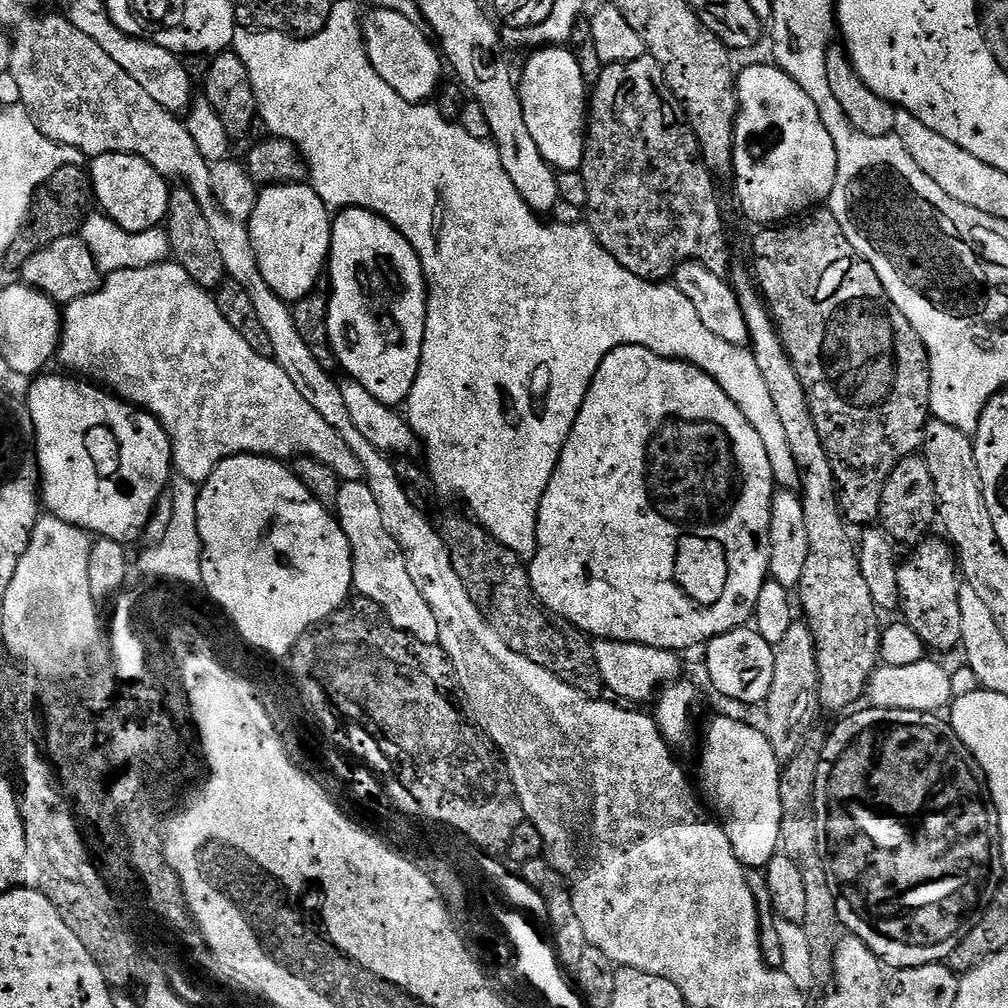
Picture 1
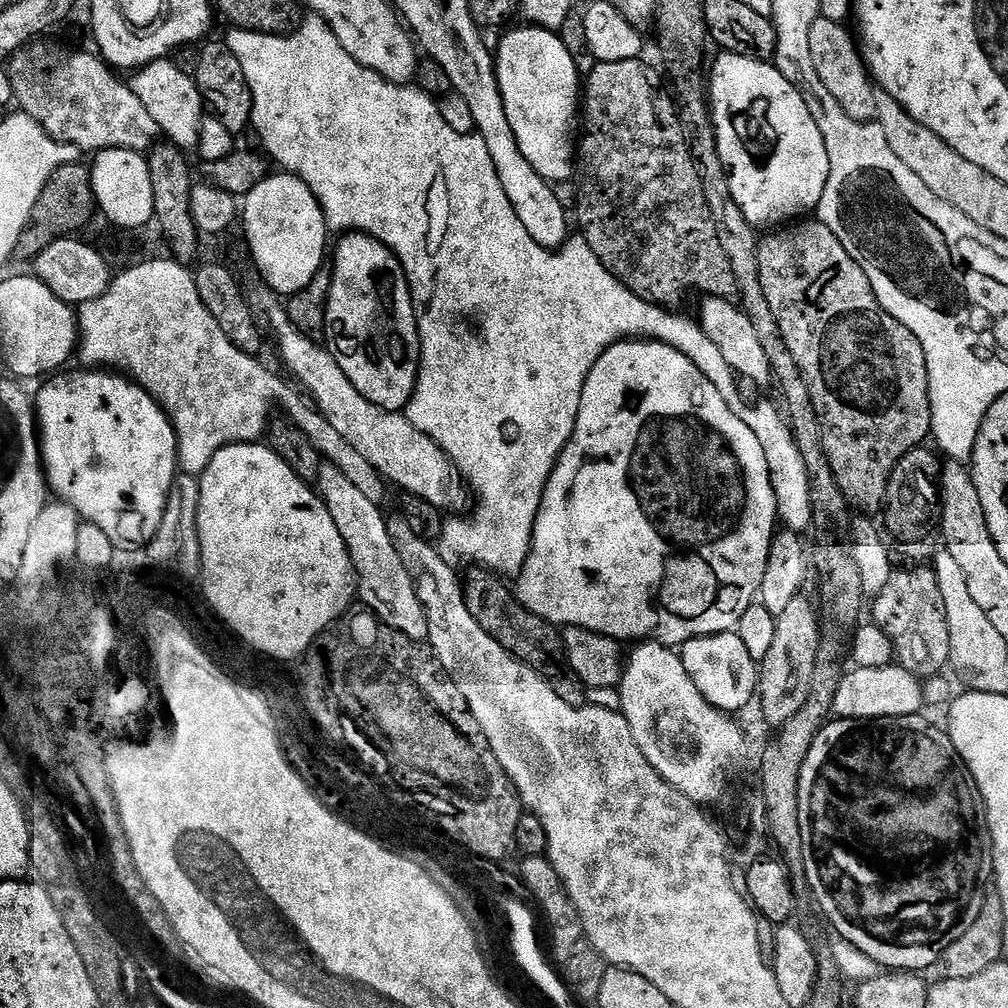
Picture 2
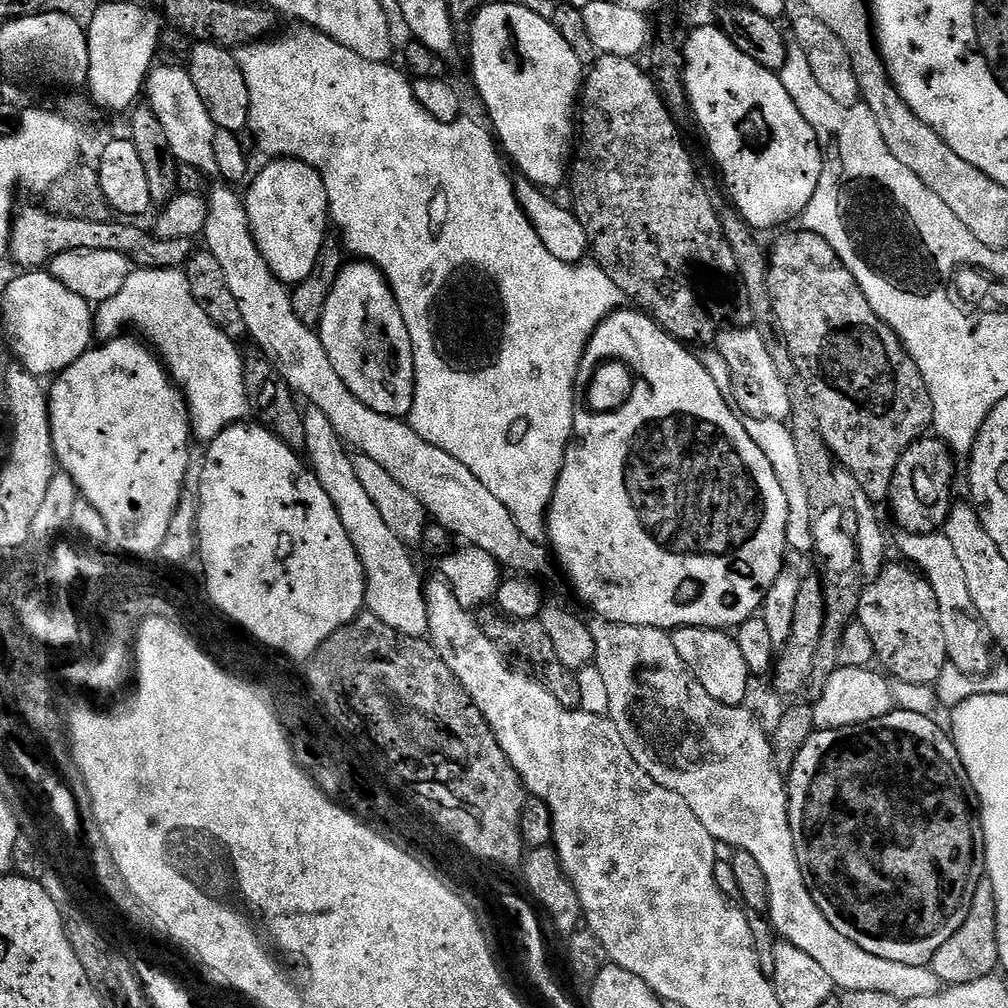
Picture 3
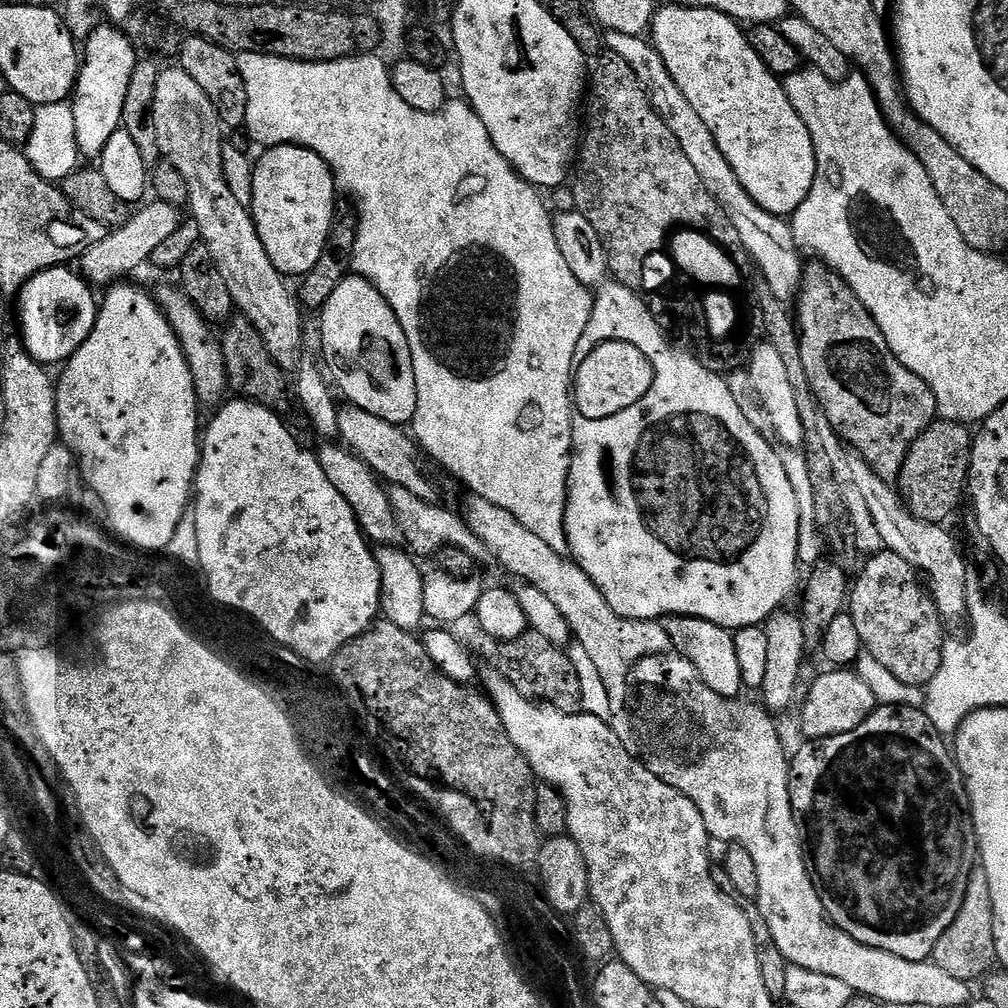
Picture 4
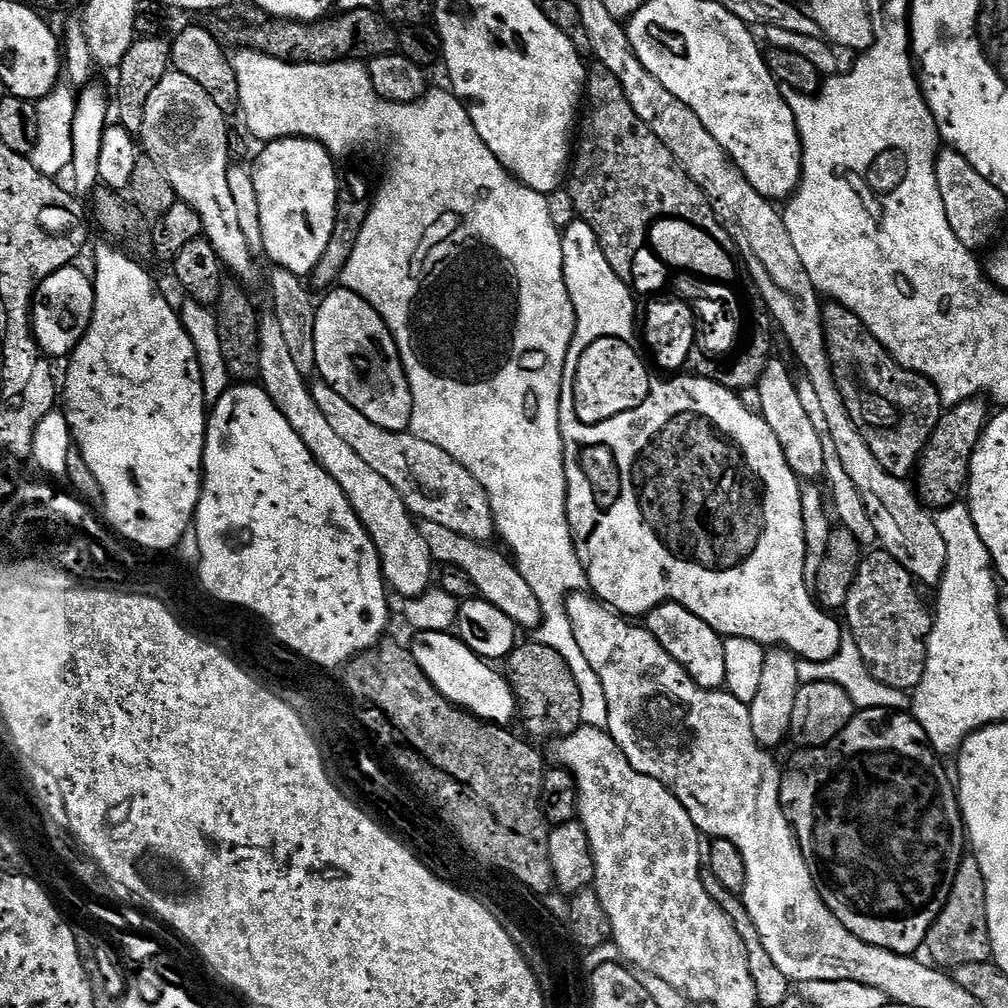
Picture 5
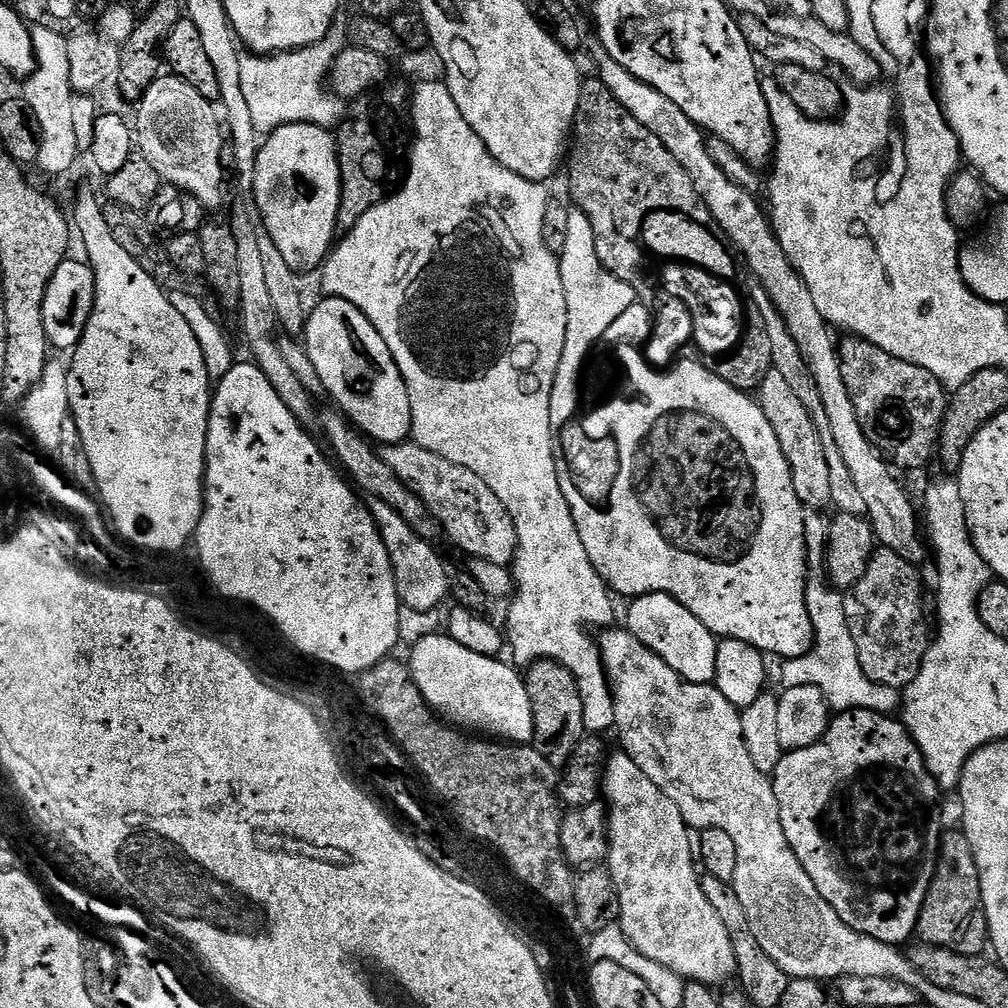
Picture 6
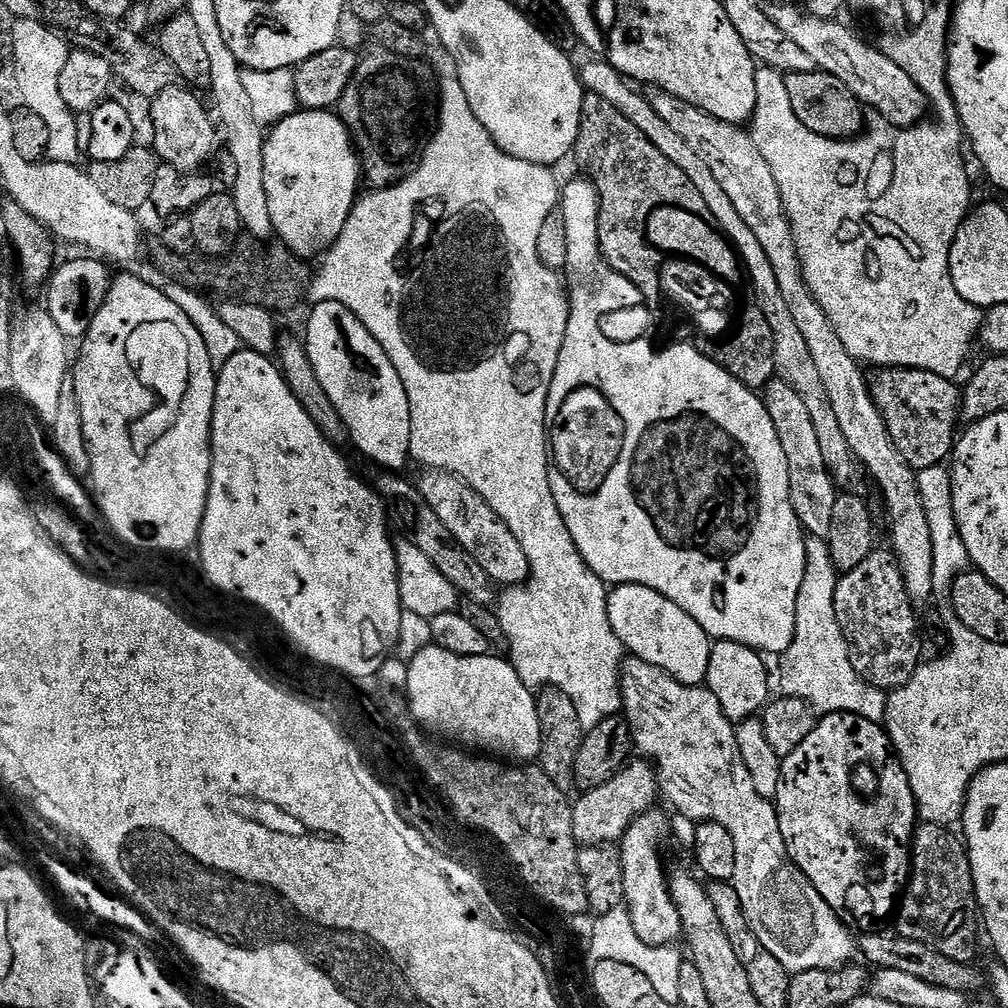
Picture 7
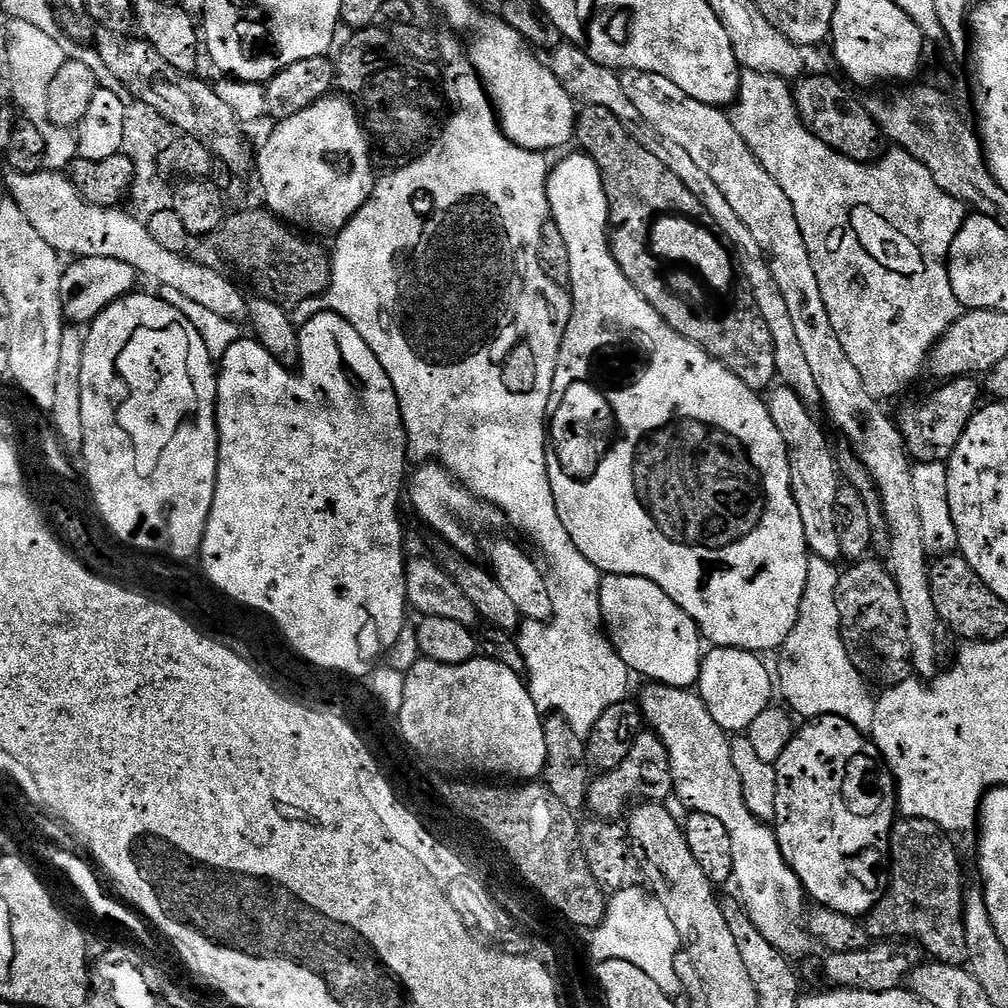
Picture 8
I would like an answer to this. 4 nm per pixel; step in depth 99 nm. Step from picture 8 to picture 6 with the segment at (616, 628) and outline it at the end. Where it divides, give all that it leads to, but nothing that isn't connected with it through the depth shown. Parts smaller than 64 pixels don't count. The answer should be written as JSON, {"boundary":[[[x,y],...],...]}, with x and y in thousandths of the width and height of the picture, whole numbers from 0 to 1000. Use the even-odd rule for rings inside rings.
{"boundary":[[[650,587],[640,591],[630,592],[623,603],[622,626],[637,637],[637,641],[644,643],[665,665],[669,665],[686,679],[706,679],[710,673],[710,641],[712,633],[677,597],[673,597],[668,591],[662,591],[660,587]]]}

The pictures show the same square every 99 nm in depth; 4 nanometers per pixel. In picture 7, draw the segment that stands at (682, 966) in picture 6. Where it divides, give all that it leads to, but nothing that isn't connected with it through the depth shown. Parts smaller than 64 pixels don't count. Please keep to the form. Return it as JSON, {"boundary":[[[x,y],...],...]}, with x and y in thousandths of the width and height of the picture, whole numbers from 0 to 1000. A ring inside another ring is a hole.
{"boundary":[[[648,804],[634,810],[613,837],[617,851],[619,897],[625,907],[625,915],[629,915],[629,923],[633,923],[633,931],[645,938],[670,938],[679,924],[663,882],[665,869],[662,864],[659,866],[659,853],[655,850],[662,833],[663,813],[655,804]]]}

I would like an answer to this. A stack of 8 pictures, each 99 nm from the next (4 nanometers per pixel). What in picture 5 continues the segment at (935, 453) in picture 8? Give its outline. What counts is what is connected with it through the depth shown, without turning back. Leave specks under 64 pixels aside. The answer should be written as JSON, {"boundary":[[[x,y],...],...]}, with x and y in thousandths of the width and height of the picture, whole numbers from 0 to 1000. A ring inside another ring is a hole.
{"boundary":[[[828,300],[818,301],[815,306],[815,316],[823,367],[831,391],[835,393],[839,401],[841,413],[851,423],[855,435],[859,435],[859,442],[863,442],[867,454],[871,454],[873,461],[883,471],[894,474],[904,473],[912,457],[913,449],[917,447],[923,431],[927,431],[929,421],[935,412],[931,387],[918,373],[903,369],[891,360],[842,306],[837,306]]]}

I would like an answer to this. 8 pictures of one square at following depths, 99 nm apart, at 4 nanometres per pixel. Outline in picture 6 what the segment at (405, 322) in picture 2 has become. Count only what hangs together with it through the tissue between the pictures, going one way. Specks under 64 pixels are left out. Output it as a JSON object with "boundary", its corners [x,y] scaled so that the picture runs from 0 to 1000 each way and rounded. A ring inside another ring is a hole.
{"boundary":[[[336,294],[318,299],[306,312],[304,344],[322,390],[329,392],[334,401],[330,402],[366,437],[377,442],[402,439],[409,432],[407,391],[387,343],[355,304]]]}

